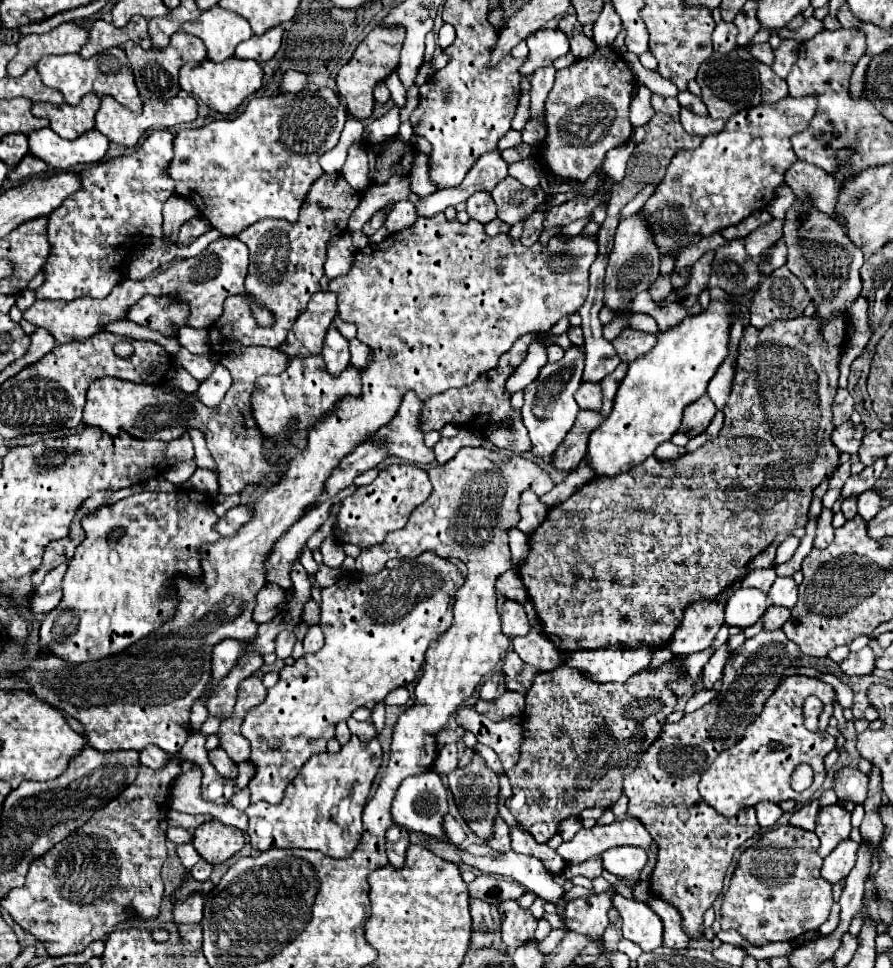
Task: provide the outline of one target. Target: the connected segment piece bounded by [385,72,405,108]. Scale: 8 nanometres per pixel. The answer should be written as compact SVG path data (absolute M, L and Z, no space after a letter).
M393 72L393 74L391 74L387 80L385 80L385 84L387 84L389 92L391 92L391 98L393 98L395 106L405 108L405 100L403 100L403 84L401 84L399 76Z

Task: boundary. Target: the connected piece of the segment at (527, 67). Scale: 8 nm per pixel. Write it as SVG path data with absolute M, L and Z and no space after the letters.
M542 28L528 36L526 42L529 52L521 68L523 76L531 76L541 66L551 66L555 58L565 56L569 52L569 40L565 32L558 28Z

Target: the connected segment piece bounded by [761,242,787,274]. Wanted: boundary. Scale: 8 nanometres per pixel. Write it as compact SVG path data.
M777 242L773 248L771 248L771 254L769 254L769 260L767 264L761 262L761 268L763 268L763 274L769 274L771 270L783 266L787 260L787 246L783 242Z

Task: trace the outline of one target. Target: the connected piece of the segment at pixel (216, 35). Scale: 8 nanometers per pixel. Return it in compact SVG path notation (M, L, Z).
M213 6L193 22L183 24L183 32L201 38L207 46L209 60L223 62L233 56L237 44L253 36L253 30L245 18L235 12Z

